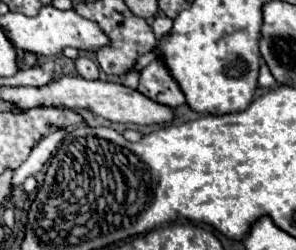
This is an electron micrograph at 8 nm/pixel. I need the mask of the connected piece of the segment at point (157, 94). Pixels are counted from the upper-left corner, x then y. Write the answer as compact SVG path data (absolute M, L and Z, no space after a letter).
M153 60L147 68L141 70L139 88L141 94L151 98L153 102L159 102L169 108L179 108L185 104L185 96L179 90L177 82L169 74L169 70L163 66L161 60Z

